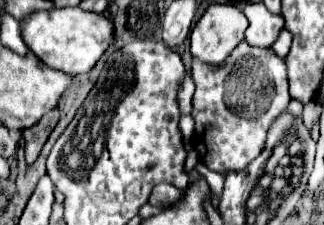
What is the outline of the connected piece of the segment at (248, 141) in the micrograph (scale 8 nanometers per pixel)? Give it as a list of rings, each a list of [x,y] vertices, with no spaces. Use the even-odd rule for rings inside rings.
[[[240,43],[222,67],[212,67],[200,59],[192,59],[190,73],[196,83],[192,99],[196,131],[192,145],[200,161],[220,175],[246,171],[248,165],[264,151],[268,129],[290,103],[284,59],[278,59],[272,51]]]

